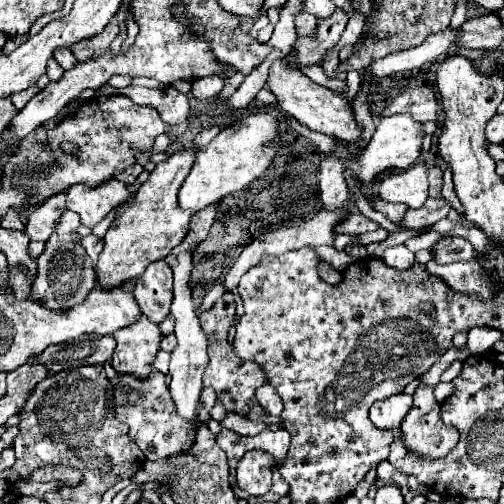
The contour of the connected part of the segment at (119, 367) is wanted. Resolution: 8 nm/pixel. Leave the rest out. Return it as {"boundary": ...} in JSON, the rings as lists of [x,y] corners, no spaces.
{"boundary":[[[142,316],[140,322],[114,332],[114,338],[118,346],[112,358],[112,368],[118,374],[132,374],[146,380],[164,338],[158,324],[152,324],[146,316]]]}

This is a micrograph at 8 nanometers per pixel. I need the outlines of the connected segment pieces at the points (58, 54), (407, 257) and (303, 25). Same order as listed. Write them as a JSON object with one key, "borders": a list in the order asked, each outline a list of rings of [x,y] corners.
{"borders":[[[[66,47],[57,48],[54,52],[54,57],[65,71],[73,68],[78,62],[72,51]]],[[[399,245],[387,248],[381,259],[390,267],[406,270],[415,262],[415,255],[404,245]]],[[[302,12],[302,16],[296,16],[296,28],[298,28],[298,36],[314,36],[316,32],[316,18],[308,12]]]]}

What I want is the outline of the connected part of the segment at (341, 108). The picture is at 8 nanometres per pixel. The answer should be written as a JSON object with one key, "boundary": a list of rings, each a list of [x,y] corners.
{"boundary":[[[278,60],[272,68],[270,68],[270,76],[268,76],[268,88],[276,94],[280,108],[294,116],[300,124],[308,126],[310,130],[318,130],[326,136],[332,136],[336,140],[342,142],[356,142],[360,138],[360,126],[354,120],[354,112],[352,112],[352,102],[346,96],[340,96],[324,86],[314,84],[312,80],[308,80],[308,76],[304,76],[298,70],[292,70],[288,66],[288,60]]]}

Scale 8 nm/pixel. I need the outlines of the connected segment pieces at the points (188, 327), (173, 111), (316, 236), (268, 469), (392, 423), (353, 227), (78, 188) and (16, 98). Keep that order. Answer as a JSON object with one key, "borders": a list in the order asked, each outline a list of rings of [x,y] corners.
{"borders":[[[[192,250],[188,252],[180,252],[176,256],[176,264],[172,266],[174,272],[174,300],[172,300],[172,316],[176,318],[176,338],[178,338],[178,346],[172,352],[172,360],[170,360],[170,394],[176,402],[178,414],[186,420],[194,418],[196,412],[196,404],[200,402],[200,392],[202,392],[202,374],[208,366],[208,338],[198,322],[198,308],[192,300],[192,288],[190,288],[190,272],[192,272]]],[[[104,84],[98,88],[102,94],[124,94],[134,104],[142,106],[154,106],[160,114],[160,118],[168,124],[166,134],[174,142],[184,130],[188,128],[190,120],[190,106],[188,106],[188,96],[178,92],[176,88],[142,88],[142,86],[126,86],[126,88],[112,88],[110,84]]],[[[320,210],[312,220],[304,222],[304,224],[300,224],[300,226],[294,226],[294,228],[278,228],[278,230],[274,230],[274,232],[262,234],[260,238],[256,238],[254,242],[250,242],[250,244],[242,250],[240,258],[236,260],[236,264],[232,266],[232,270],[228,272],[228,276],[224,278],[222,284],[224,284],[228,290],[234,290],[234,288],[238,286],[240,278],[242,278],[252,266],[256,266],[256,262],[260,260],[260,256],[278,256],[278,254],[286,254],[288,250],[298,250],[298,248],[304,248],[304,246],[312,246],[312,248],[316,248],[316,246],[334,246],[334,236],[336,236],[336,234],[334,234],[334,224],[336,224],[336,220],[340,218],[340,214],[342,214],[342,212]]],[[[264,450],[246,452],[244,458],[238,462],[236,478],[238,486],[252,496],[262,496],[272,486],[272,466],[276,464]]],[[[394,394],[390,398],[384,398],[370,408],[370,420],[380,426],[394,432],[398,438],[400,432],[400,420],[410,412],[412,408],[412,396],[408,394]]],[[[352,212],[348,216],[348,220],[344,222],[344,226],[338,226],[336,230],[344,232],[344,234],[364,234],[364,232],[370,232],[376,228],[378,228],[378,224],[372,222],[368,216],[360,214],[360,212]]],[[[110,180],[100,184],[98,188],[88,188],[84,184],[76,184],[68,190],[68,210],[80,216],[80,224],[94,228],[108,212],[122,206],[132,198],[132,192],[118,182]]],[[[34,85],[26,89],[25,91],[13,94],[12,96],[10,96],[10,99],[16,109],[21,110],[28,103],[28,101],[39,91],[40,89],[36,85]]]]}

